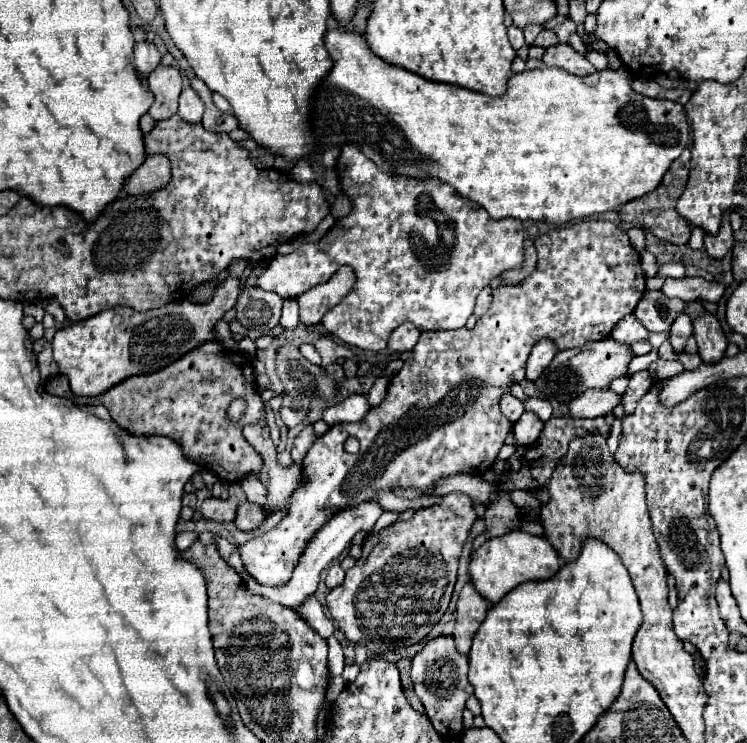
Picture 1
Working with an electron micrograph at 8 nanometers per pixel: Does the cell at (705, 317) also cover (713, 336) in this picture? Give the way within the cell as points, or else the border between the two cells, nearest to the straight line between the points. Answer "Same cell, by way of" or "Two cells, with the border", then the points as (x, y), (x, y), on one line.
Same cell, by way of (712, 328)

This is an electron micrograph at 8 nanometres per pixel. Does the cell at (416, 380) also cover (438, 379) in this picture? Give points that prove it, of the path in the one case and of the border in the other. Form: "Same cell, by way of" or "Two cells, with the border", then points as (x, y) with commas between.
Same cell, by way of (426, 384)

